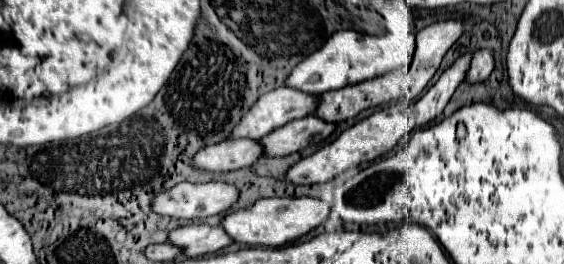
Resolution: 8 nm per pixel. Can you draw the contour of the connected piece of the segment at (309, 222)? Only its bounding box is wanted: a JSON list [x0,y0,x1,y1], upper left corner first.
[221,198,329,246]

